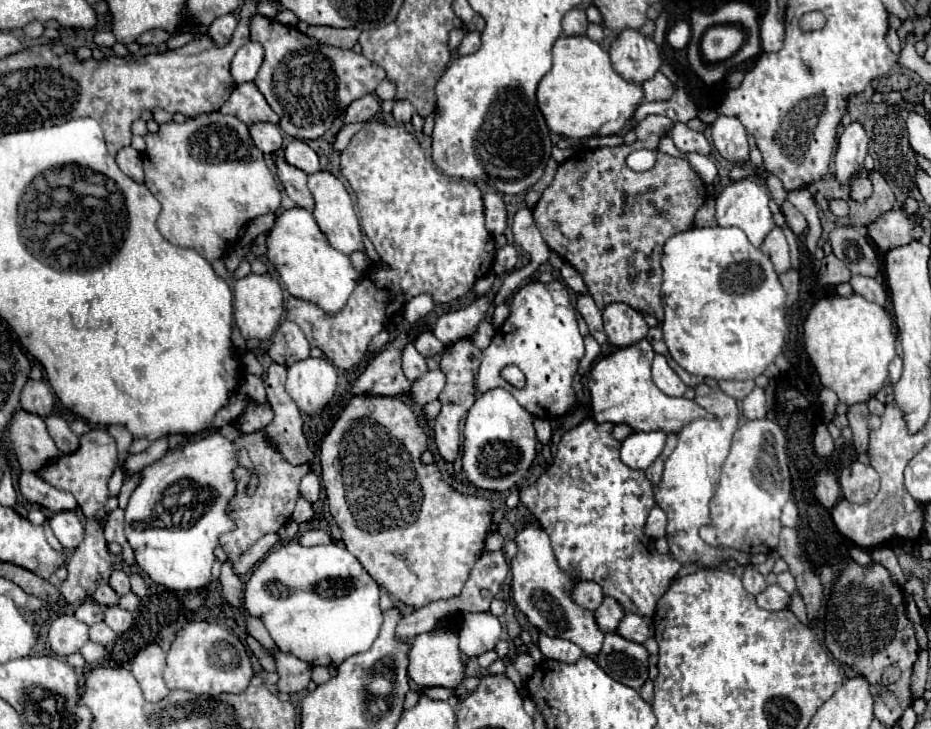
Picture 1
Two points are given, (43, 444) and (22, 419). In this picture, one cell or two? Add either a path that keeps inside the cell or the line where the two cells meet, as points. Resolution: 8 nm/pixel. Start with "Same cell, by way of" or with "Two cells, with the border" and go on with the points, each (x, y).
Same cell, by way of (42, 444)

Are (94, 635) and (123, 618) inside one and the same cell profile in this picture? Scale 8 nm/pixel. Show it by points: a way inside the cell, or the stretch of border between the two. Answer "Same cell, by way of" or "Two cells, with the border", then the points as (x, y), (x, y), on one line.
Two cells, with the border (104, 622), (116, 633), (117, 637)

